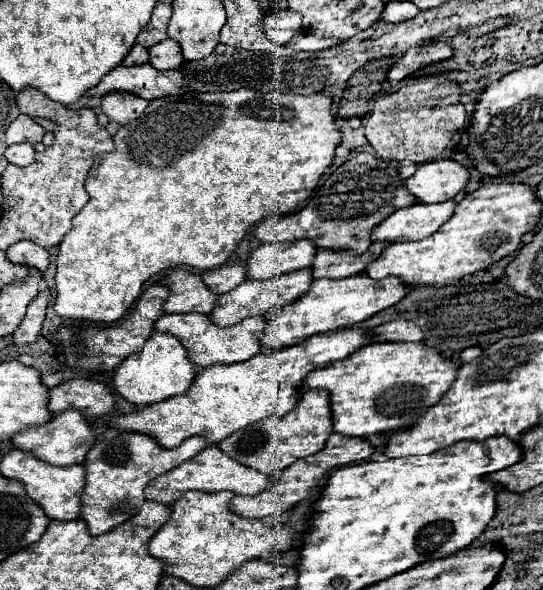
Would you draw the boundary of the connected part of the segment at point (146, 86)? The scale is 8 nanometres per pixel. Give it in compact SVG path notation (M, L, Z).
M150 64L134 66L134 68L116 66L80 100L86 100L86 106L82 108L100 106L102 96L106 96L108 92L128 92L134 96L142 96L146 100L156 100L162 96L182 94L186 86L188 86L188 80L184 78L184 72L180 68L160 72L152 68Z

